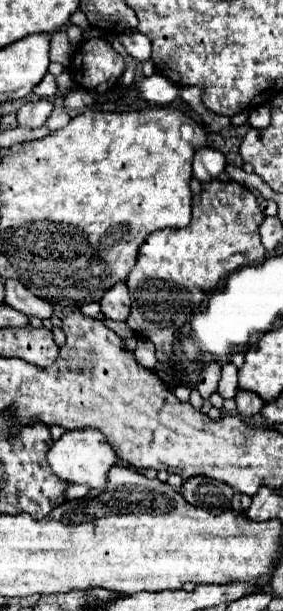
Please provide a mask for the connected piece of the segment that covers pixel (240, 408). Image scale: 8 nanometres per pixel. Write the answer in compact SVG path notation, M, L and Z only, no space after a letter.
M239 389L237 395L235 395L235 403L237 403L237 413L243 415L243 417L251 417L255 413L261 411L263 407L263 399L257 397L257 393L253 391L247 391L247 389Z

